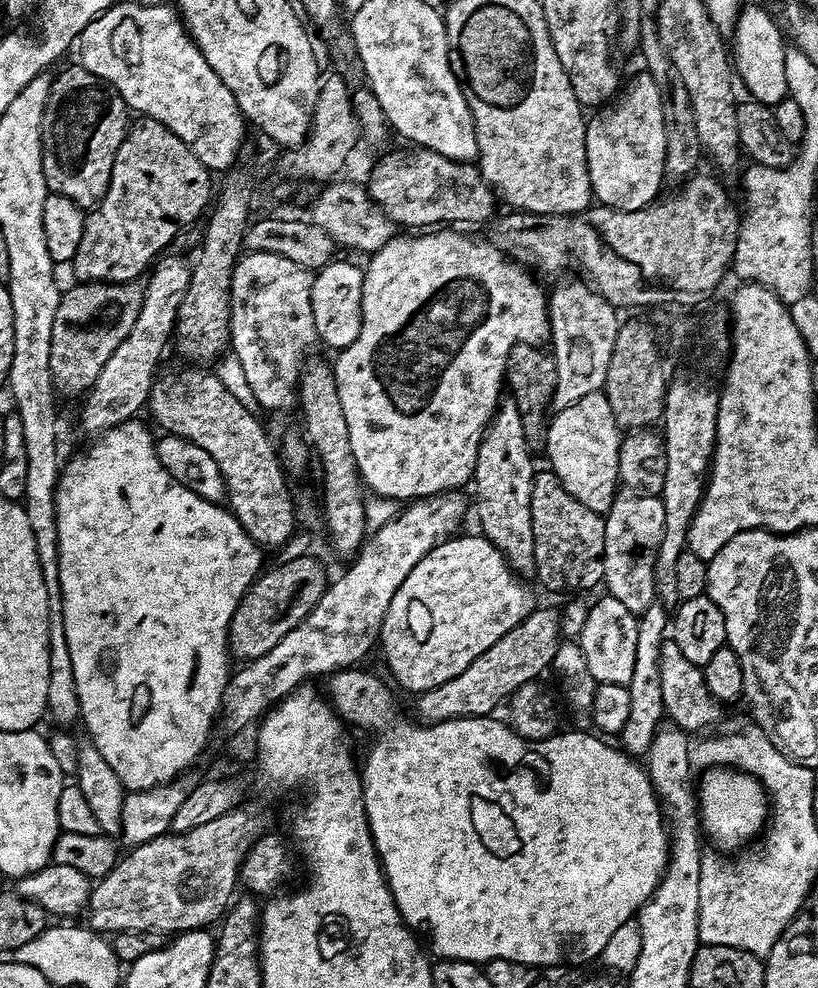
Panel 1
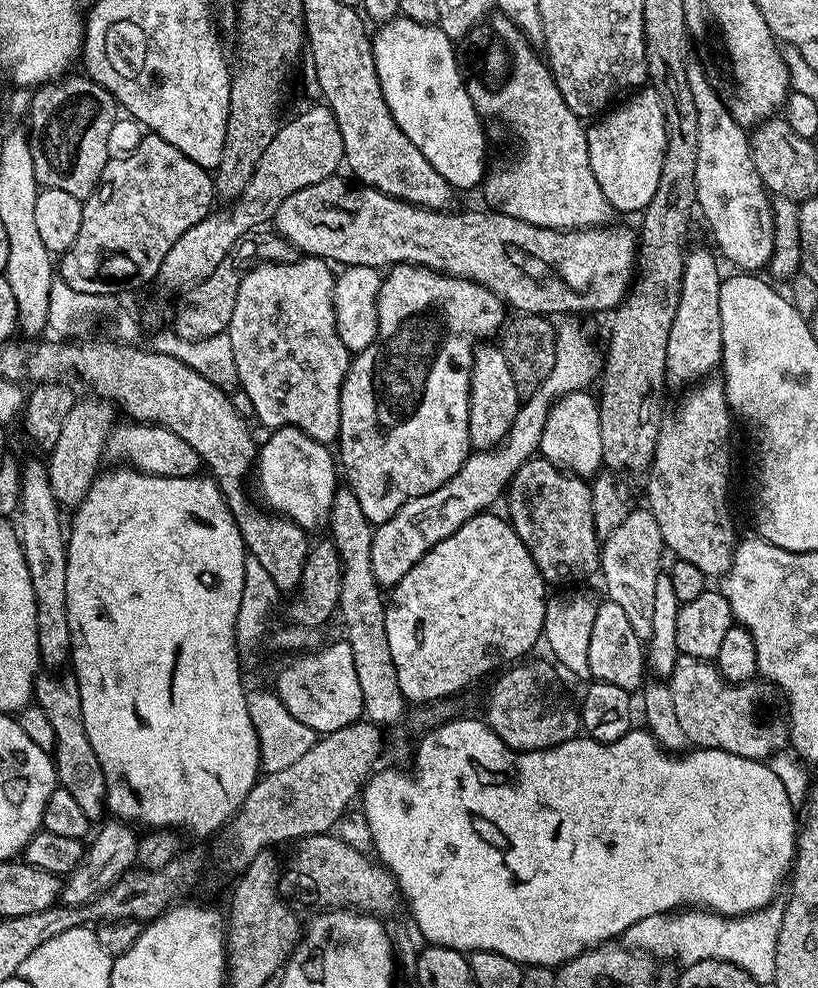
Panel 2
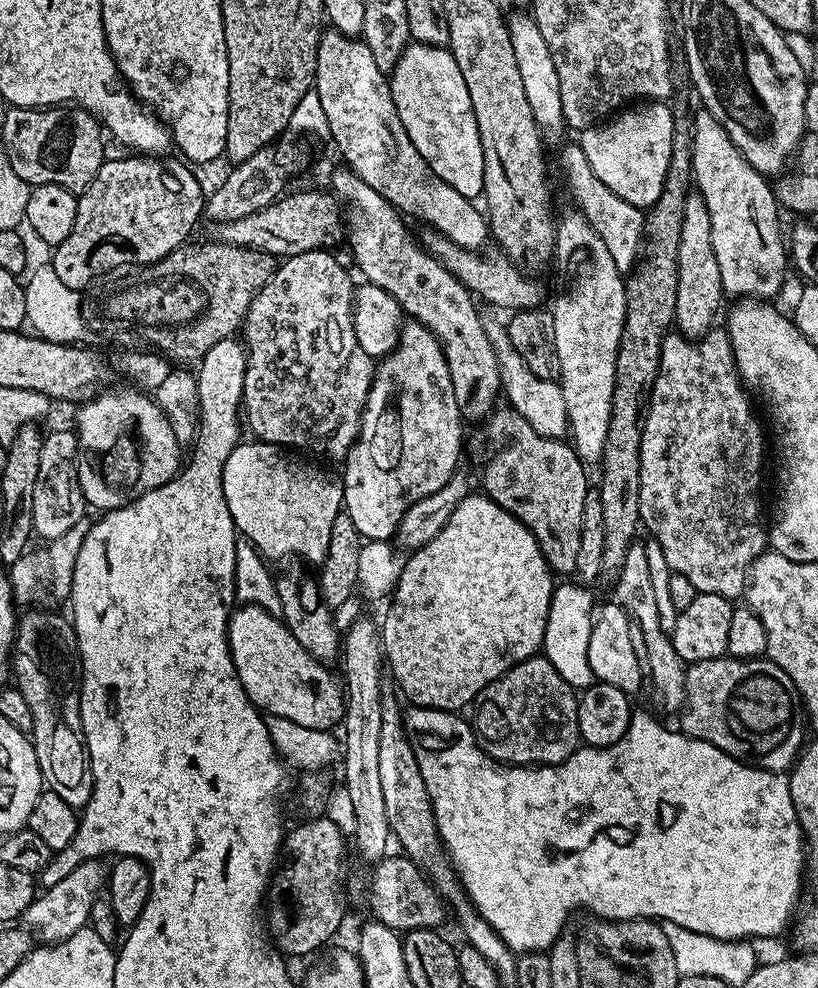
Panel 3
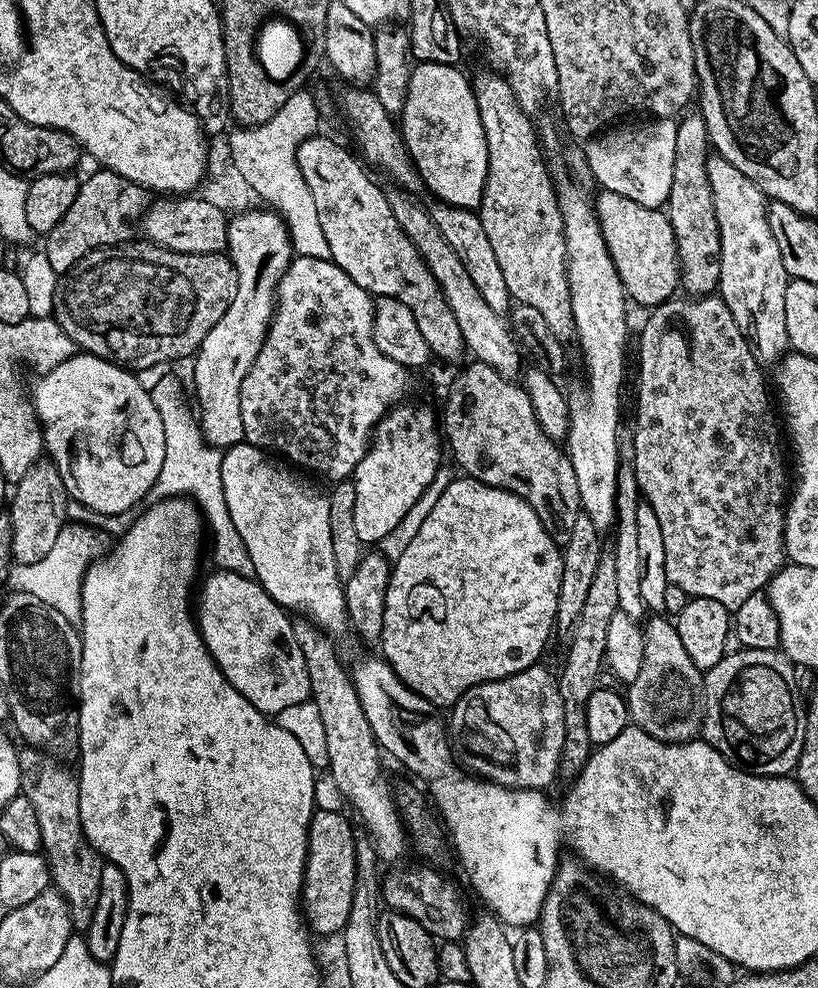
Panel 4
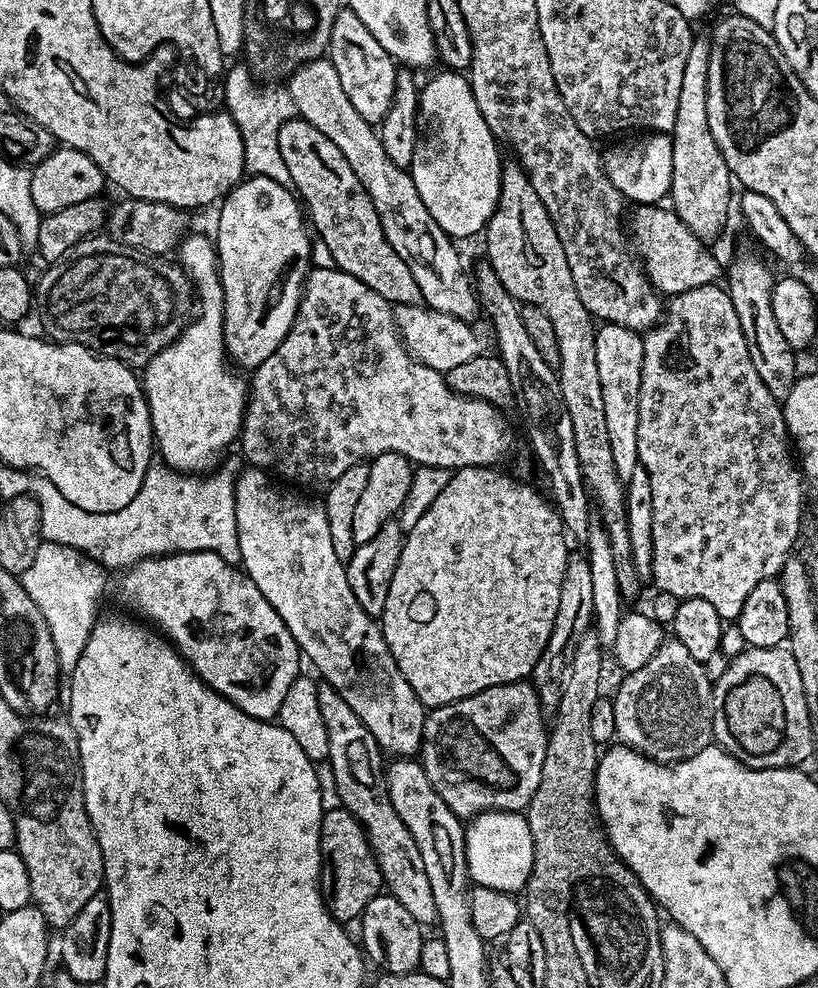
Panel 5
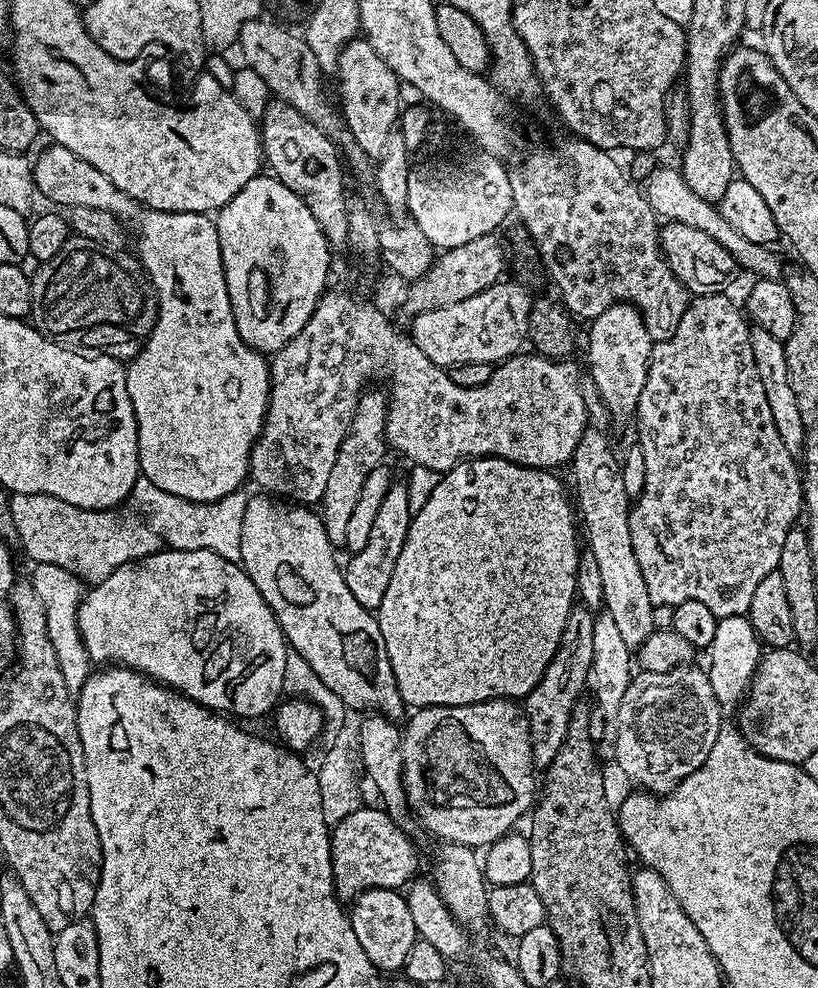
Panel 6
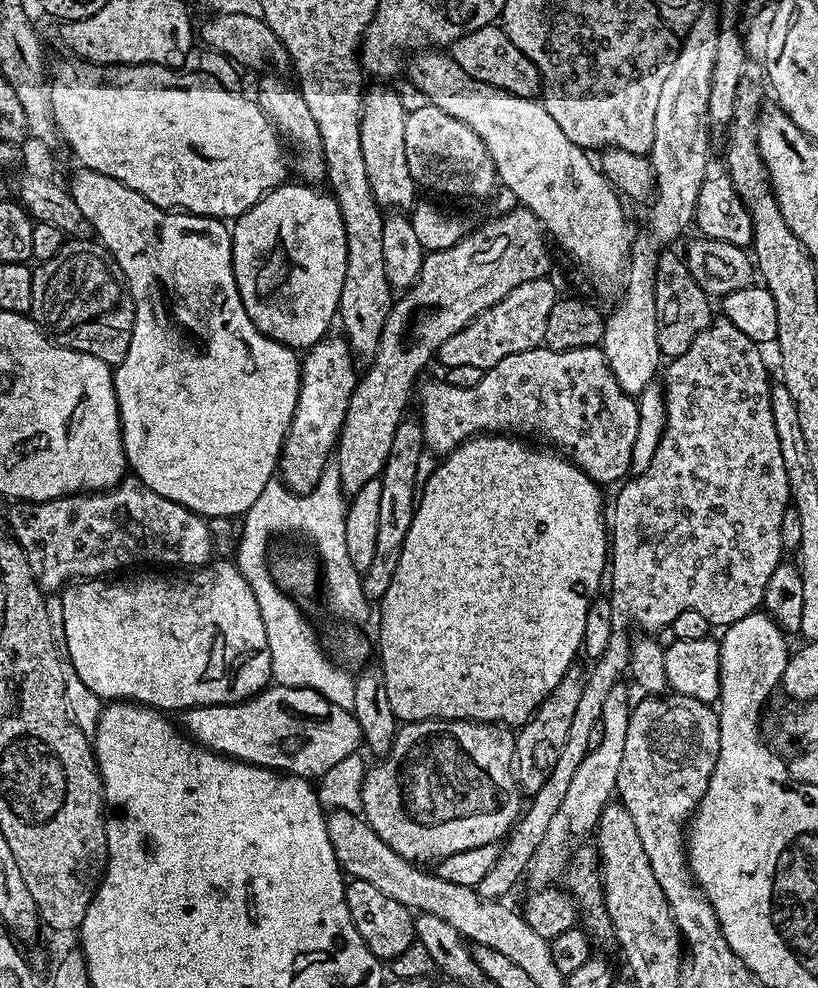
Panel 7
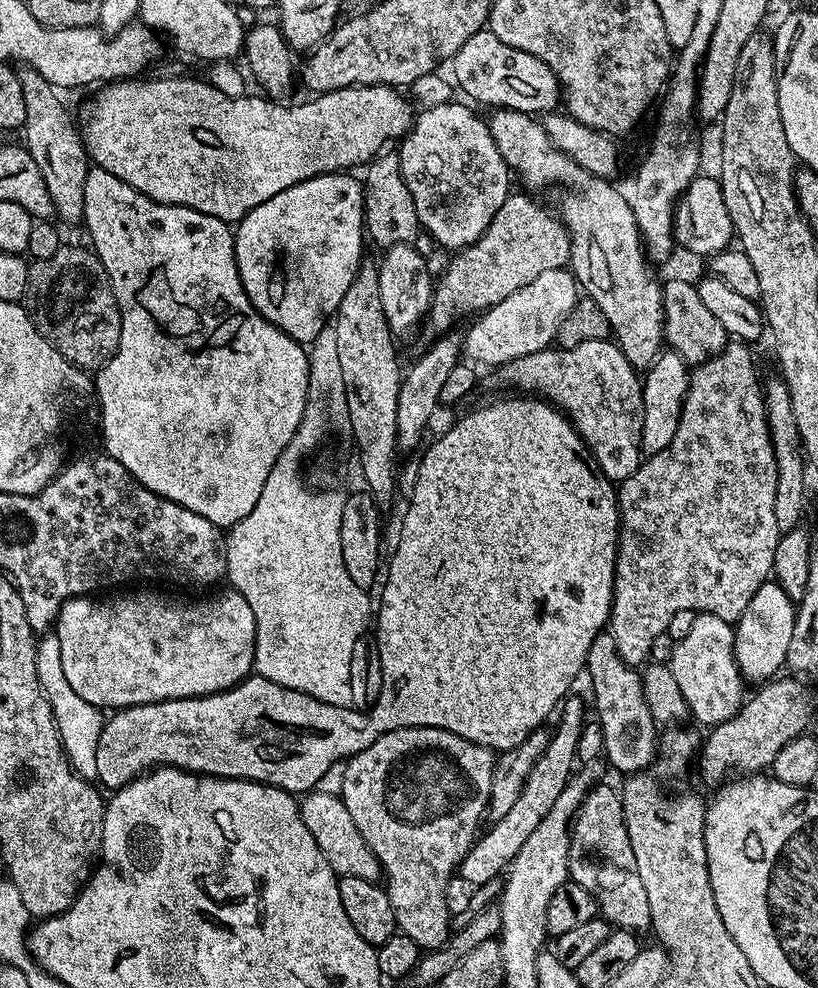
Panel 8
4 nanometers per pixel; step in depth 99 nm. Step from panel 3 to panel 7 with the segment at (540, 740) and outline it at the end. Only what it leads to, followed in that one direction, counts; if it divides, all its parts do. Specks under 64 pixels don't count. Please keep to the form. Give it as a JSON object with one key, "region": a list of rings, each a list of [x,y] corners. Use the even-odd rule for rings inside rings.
{"region":[[[414,720],[404,722],[397,727],[396,737],[385,756],[375,761],[376,765],[367,769],[364,781],[362,782],[362,815],[368,825],[402,858],[411,860],[417,866],[428,866],[433,862],[439,862],[450,854],[458,854],[458,850],[470,850],[478,846],[496,844],[503,841],[508,835],[509,829],[517,821],[522,812],[522,793],[516,785],[516,774],[514,771],[514,746],[516,737],[511,727],[503,724],[480,724],[476,720]]]}

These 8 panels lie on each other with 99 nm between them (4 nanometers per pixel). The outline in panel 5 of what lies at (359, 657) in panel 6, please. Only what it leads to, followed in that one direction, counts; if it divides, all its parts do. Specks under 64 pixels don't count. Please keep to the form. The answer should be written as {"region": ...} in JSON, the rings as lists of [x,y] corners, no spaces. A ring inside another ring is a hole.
{"region":[[[245,467],[236,477],[236,521],[238,522],[238,546],[240,564],[243,571],[262,590],[266,602],[278,610],[278,618],[286,622],[286,630],[294,638],[301,653],[320,671],[319,679],[329,684],[366,722],[366,730],[374,734],[381,749],[396,758],[412,758],[420,751],[420,742],[424,739],[424,718],[426,709],[410,690],[410,682],[402,678],[390,646],[386,646],[383,627],[377,617],[366,614],[350,590],[348,569],[345,561],[334,554],[334,545],[330,539],[330,522],[323,507],[312,500],[303,500],[295,496],[283,483],[277,482],[262,468]]]}

